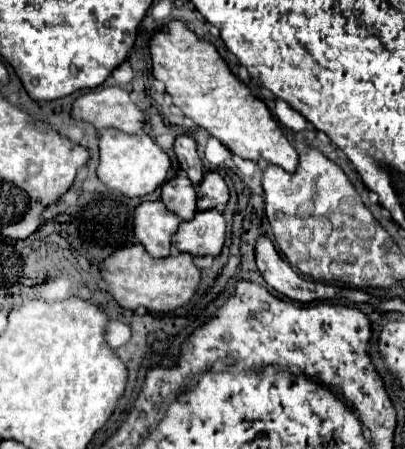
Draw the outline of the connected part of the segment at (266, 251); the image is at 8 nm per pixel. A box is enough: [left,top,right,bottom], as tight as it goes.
[255,235,335,303]

